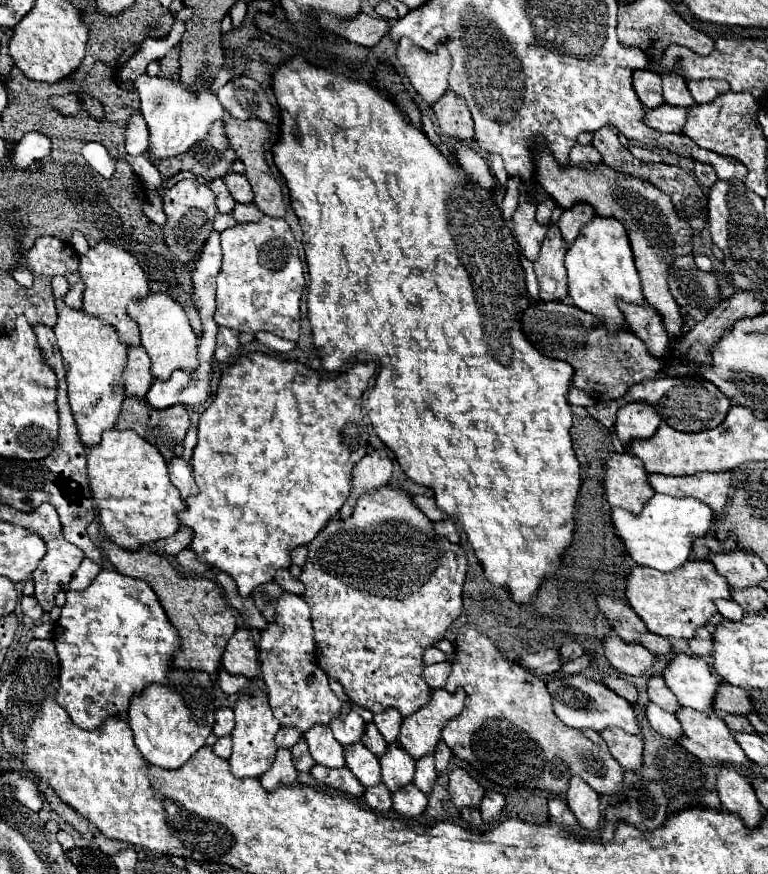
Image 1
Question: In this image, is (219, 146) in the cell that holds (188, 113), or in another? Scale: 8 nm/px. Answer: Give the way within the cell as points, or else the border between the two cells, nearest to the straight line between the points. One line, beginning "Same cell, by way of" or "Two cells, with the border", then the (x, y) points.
Two cells, with the border (155, 164), (190, 151), (197, 143), (203, 142), (203, 139), (207, 138), (213, 123), (218, 122), (218, 120), (224, 120)

